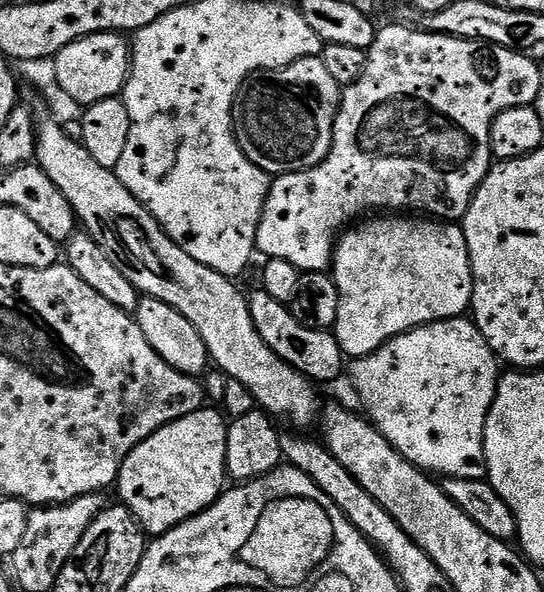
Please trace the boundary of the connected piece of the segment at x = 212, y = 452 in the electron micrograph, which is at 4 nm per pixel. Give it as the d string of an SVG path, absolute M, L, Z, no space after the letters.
M216 407L200 408L135 446L117 475L115 492L121 495L120 503L138 520L141 529L156 538L217 501L227 484L226 454L226 417Z

